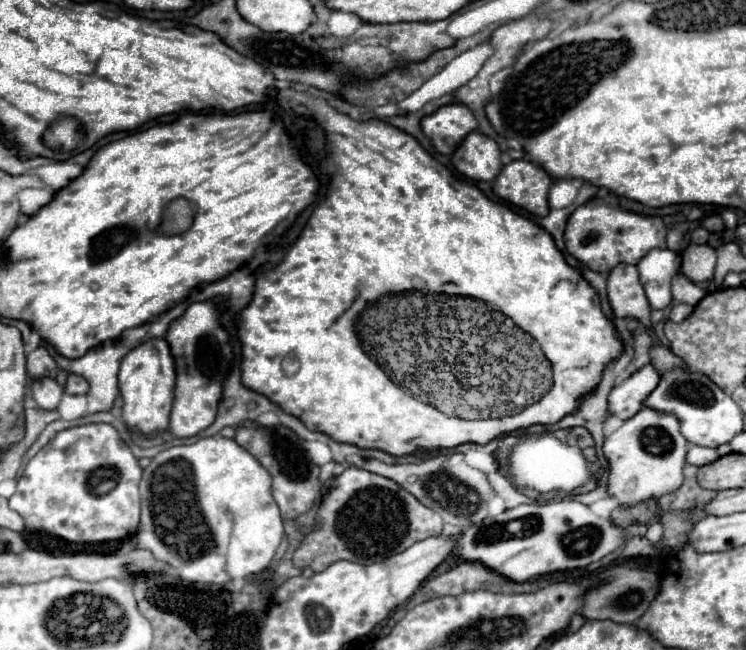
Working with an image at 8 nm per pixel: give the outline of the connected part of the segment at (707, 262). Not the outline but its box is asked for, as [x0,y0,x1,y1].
[682,244,714,290]

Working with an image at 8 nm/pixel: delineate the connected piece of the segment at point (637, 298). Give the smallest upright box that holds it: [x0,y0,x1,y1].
[608,264,650,329]

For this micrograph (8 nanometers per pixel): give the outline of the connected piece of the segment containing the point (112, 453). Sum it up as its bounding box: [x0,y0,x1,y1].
[10,424,142,542]

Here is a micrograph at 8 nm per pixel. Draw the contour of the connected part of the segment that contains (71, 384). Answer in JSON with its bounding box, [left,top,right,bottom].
[64,374,88,394]

